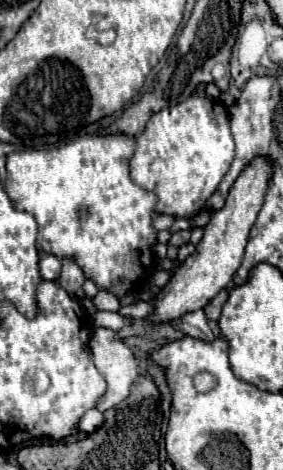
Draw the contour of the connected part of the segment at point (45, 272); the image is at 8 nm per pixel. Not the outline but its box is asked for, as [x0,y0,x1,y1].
[40,255,62,281]

